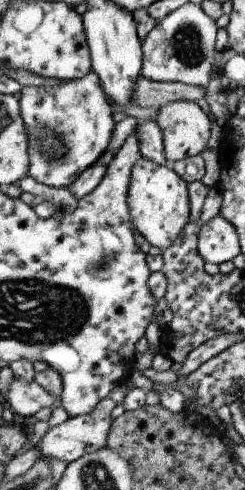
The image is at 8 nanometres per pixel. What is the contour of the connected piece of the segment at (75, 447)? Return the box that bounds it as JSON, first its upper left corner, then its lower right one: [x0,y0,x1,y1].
[35,387,126,464]

